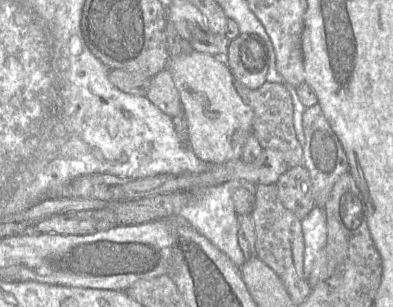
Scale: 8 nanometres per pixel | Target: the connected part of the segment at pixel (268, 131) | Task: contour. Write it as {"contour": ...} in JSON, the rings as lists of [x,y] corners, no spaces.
{"contour":[[[235,79],[234,86],[245,104],[251,107],[254,112],[252,131],[262,148],[281,151],[289,168],[303,165],[304,149],[296,137],[293,101],[285,85],[266,81],[261,87],[250,89]]]}

